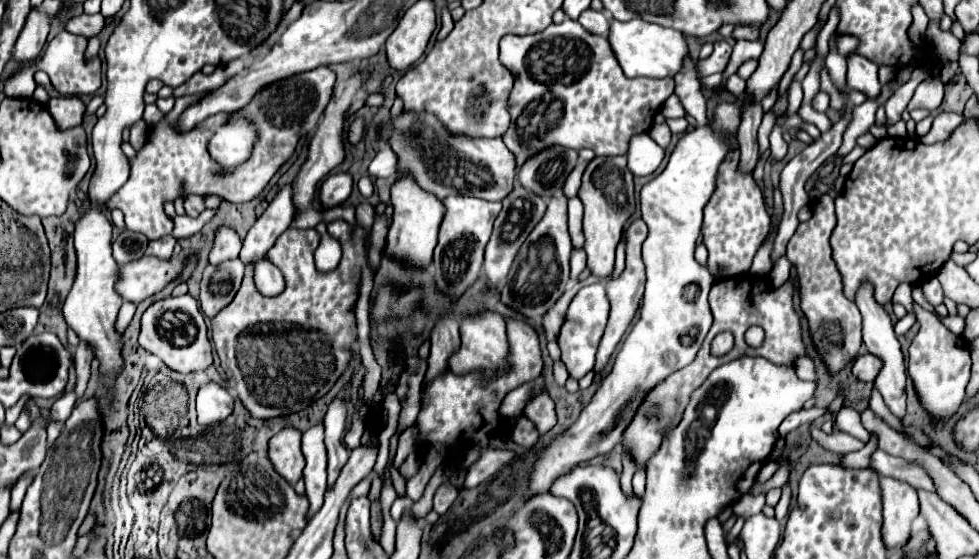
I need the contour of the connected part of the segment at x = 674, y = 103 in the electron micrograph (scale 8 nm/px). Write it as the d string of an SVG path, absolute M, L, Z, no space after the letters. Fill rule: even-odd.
M671 94L671 96L663 102L663 106L661 106L661 114L663 114L665 118L683 118L687 112L685 112L681 100L679 100L675 94Z

